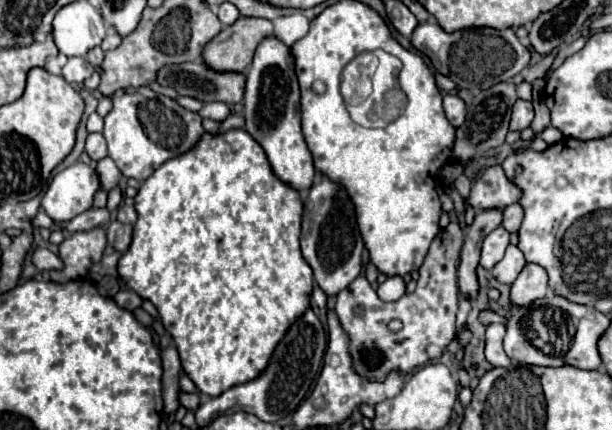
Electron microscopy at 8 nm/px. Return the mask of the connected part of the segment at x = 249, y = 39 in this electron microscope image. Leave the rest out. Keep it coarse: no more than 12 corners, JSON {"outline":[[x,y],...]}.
{"outline":[[240,16],[204,46],[216,72],[246,72],[270,20]]}

